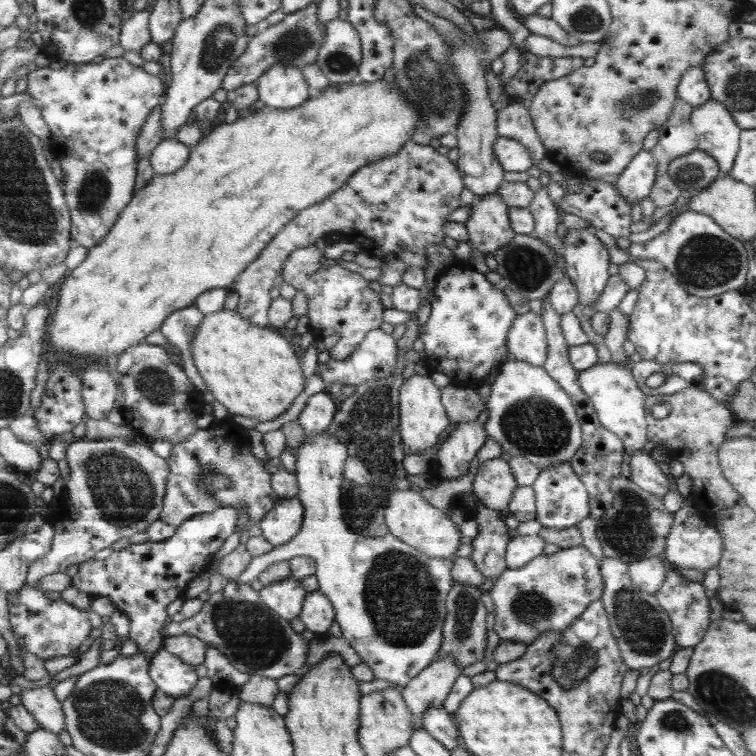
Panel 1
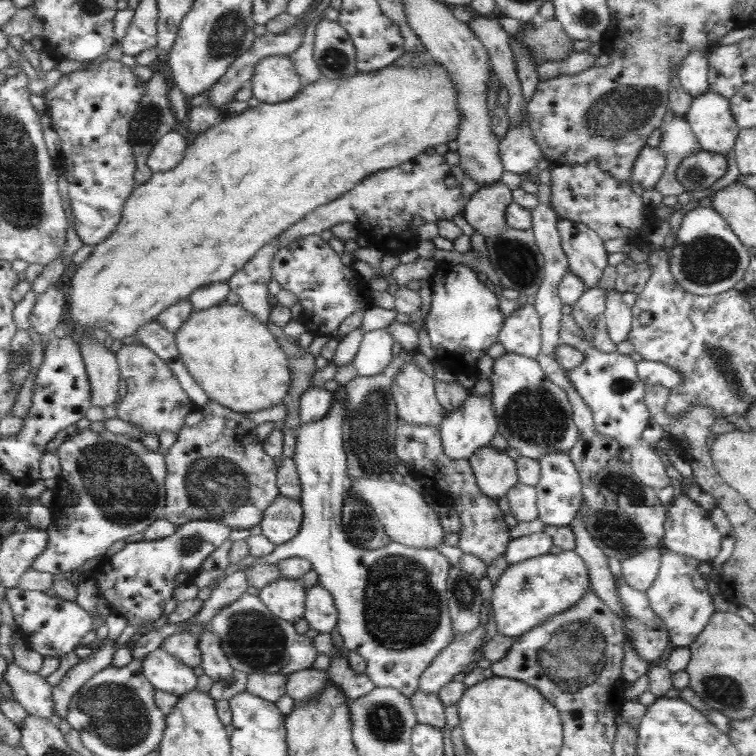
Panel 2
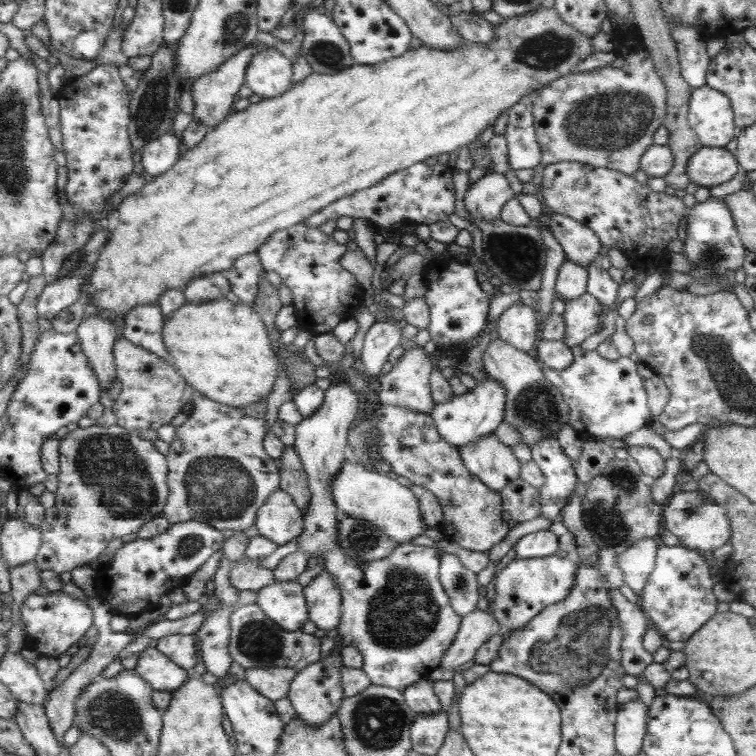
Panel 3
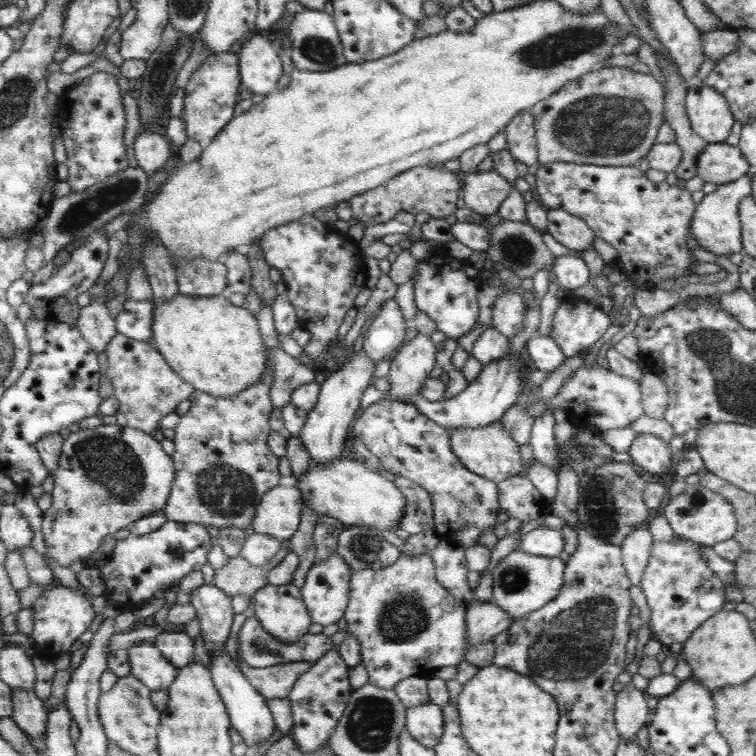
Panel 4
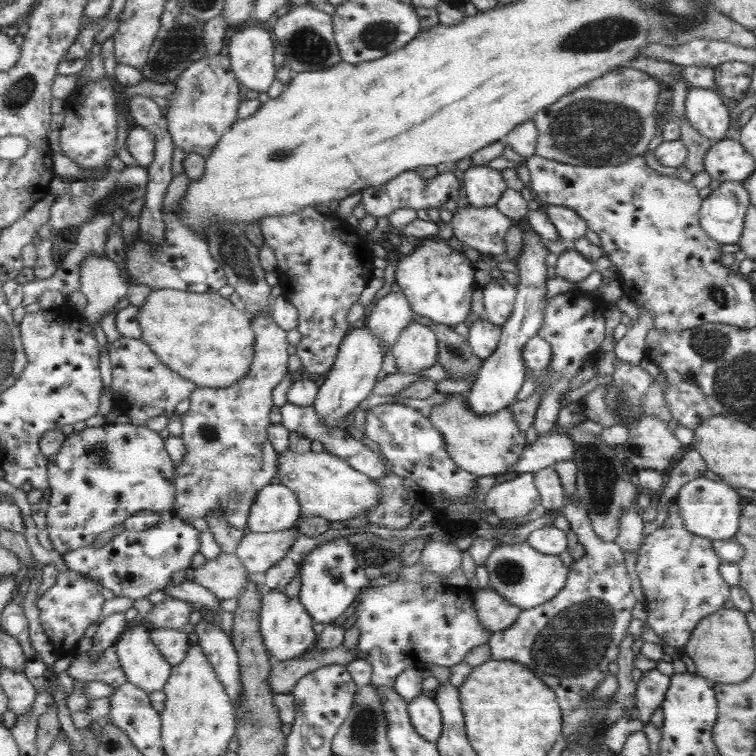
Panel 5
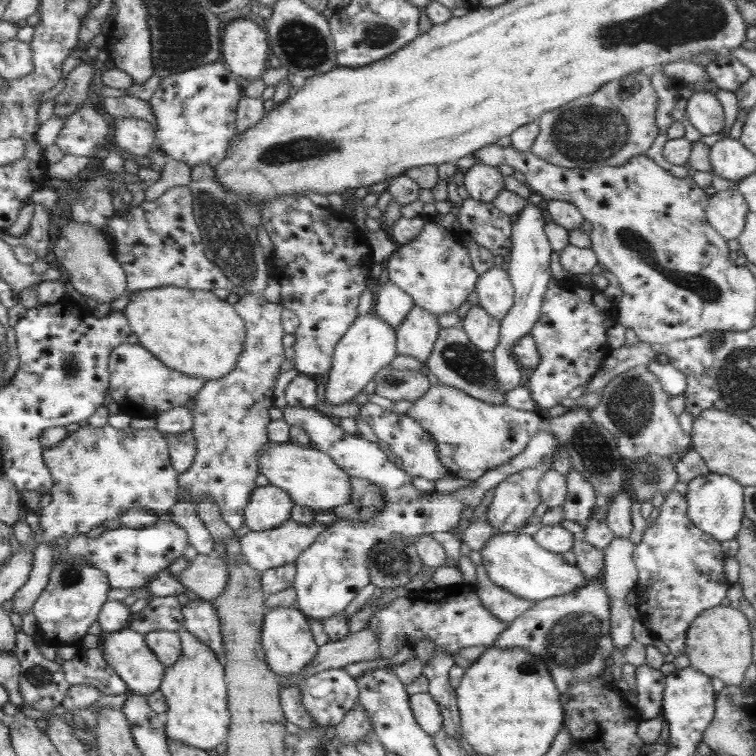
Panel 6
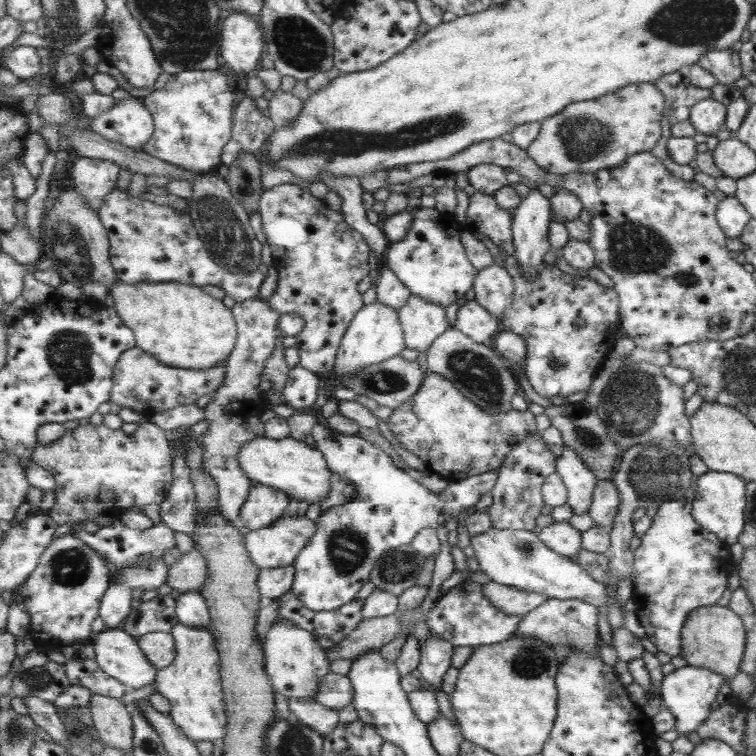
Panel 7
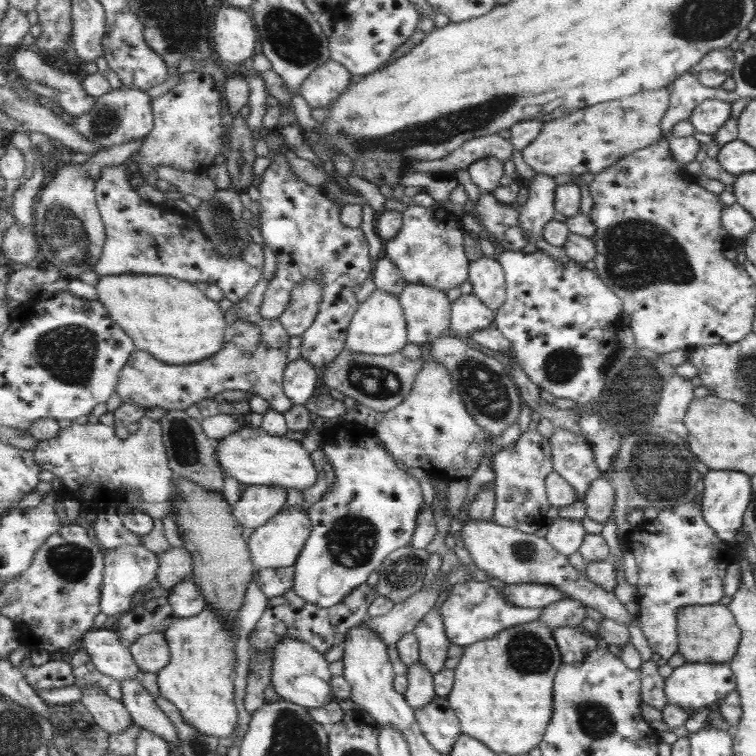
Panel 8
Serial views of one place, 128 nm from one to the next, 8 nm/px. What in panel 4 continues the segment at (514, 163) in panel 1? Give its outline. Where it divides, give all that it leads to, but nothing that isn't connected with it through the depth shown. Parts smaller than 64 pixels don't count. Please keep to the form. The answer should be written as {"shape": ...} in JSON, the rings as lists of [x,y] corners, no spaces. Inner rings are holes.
{"shape":[[[527,109],[509,119],[504,129],[506,150],[514,161],[526,167],[538,164],[536,160],[536,141],[534,140],[533,117]]]}

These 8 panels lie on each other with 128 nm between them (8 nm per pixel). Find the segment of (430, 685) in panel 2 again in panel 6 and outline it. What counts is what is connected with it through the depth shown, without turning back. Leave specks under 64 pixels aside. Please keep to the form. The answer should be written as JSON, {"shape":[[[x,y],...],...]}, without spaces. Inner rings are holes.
{"shape":[[[481,565],[475,566],[475,574],[476,584],[474,587],[476,595],[480,598],[480,604],[488,609],[488,612],[496,620],[504,622],[505,625],[524,615],[526,610],[534,604],[519,596],[513,596],[511,592],[505,592],[500,585],[493,584]]]}

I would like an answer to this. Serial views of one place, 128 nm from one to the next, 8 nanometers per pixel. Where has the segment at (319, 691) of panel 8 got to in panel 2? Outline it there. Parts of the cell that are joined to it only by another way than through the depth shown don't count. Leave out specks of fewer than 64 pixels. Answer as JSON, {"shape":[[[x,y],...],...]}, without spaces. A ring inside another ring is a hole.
{"shape":[[[282,576],[279,580],[260,589],[259,596],[274,616],[293,624],[304,618],[307,588],[302,579]]]}

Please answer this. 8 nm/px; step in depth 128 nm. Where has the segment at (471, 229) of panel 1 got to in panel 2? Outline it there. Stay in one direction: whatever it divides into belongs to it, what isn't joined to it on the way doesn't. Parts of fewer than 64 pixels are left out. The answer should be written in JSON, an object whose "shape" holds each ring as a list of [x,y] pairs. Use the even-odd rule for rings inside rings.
{"shape":[[[499,180],[466,198],[462,217],[484,239],[493,238],[508,227],[504,216],[510,203],[511,191]]]}

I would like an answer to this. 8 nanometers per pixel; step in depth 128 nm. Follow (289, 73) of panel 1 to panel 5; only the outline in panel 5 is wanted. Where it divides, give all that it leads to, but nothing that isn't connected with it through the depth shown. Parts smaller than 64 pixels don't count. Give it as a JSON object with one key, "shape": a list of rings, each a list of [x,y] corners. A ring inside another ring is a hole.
{"shape":[[[253,22],[243,28],[226,35],[228,55],[232,60],[233,72],[241,84],[257,92],[269,92],[273,80],[277,80],[277,66],[275,66],[275,47],[277,42],[273,32],[267,32]]]}

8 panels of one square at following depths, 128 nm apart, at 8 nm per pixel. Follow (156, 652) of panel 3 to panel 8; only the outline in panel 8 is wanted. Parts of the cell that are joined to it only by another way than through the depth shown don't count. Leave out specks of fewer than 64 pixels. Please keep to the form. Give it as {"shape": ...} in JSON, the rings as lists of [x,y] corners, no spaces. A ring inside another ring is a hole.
{"shape":[[[92,628],[79,645],[90,655],[97,670],[113,679],[121,682],[136,680],[142,672],[130,647],[121,642],[116,631]]]}

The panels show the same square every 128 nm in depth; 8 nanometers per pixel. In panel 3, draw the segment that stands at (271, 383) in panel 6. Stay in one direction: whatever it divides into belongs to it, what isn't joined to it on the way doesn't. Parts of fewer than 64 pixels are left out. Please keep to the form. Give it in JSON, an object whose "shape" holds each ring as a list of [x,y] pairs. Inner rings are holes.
{"shape":[[[197,391],[193,396],[189,417],[178,426],[177,438],[170,444],[168,454],[169,488],[167,506],[163,516],[172,524],[198,520],[221,530],[244,531],[256,526],[261,507],[269,496],[281,486],[281,472],[274,458],[265,450],[265,437],[270,432],[267,406],[263,402],[246,408],[234,408]]]}

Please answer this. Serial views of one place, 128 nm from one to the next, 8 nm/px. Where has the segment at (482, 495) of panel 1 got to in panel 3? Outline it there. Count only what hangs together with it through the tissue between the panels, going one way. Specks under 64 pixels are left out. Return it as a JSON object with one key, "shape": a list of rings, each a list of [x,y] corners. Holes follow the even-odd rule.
{"shape":[[[495,434],[481,435],[481,439],[465,444],[459,451],[463,466],[487,488],[500,491],[520,478],[520,463]]]}

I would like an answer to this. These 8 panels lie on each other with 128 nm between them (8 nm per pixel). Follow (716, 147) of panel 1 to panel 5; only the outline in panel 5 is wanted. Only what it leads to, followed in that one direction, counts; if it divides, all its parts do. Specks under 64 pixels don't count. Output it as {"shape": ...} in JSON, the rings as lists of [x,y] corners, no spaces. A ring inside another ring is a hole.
{"shape":[[[689,87],[684,109],[688,124],[706,140],[712,143],[728,136],[729,113],[717,92]]]}

